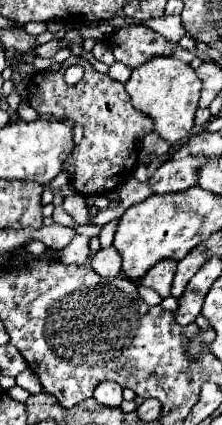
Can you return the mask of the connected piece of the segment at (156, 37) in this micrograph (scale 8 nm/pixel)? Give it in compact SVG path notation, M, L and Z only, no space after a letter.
M135 23L131 27L119 29L113 35L109 35L105 41L111 45L115 61L121 61L131 69L135 65L141 65L149 57L163 55L163 53L175 55L187 63L193 61L193 57L195 57L191 51L183 49L179 43L165 39L163 35L145 27L143 23Z

